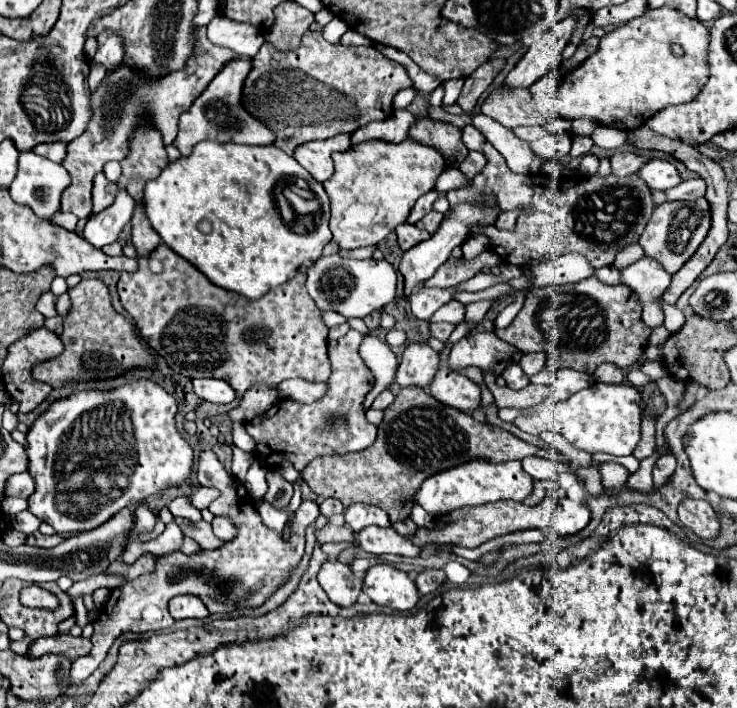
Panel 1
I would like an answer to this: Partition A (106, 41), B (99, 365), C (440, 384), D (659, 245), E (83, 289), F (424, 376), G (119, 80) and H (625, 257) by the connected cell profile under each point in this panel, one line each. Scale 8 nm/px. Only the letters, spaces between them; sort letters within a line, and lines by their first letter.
A
B E
C
D
F
G
H

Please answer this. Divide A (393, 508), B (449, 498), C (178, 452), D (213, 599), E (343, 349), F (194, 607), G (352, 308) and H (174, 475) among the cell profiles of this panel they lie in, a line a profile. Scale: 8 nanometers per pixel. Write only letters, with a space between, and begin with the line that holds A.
A
B
C H
D
E
F
G

